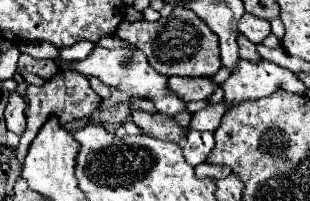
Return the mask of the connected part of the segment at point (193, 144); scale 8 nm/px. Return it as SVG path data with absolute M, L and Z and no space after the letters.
M191 130L187 134L187 140L183 140L183 144L179 144L183 148L183 154L185 154L185 160L191 164L191 166L199 166L207 160L209 152L213 150L213 134L211 132L197 132L197 130Z

